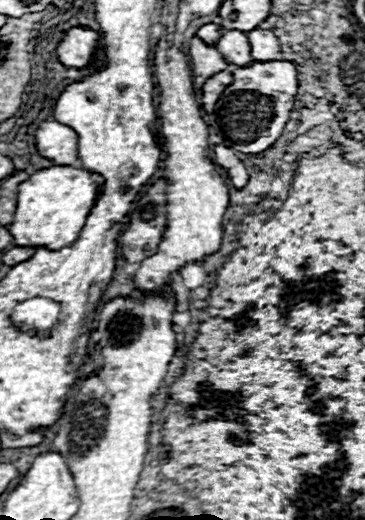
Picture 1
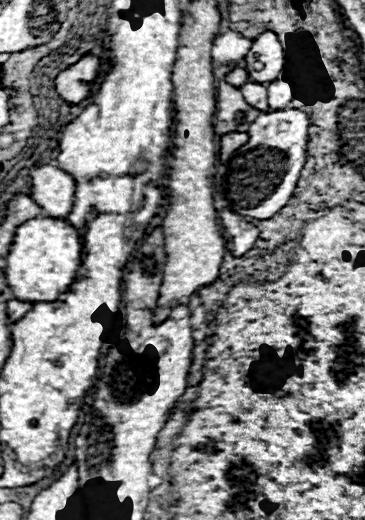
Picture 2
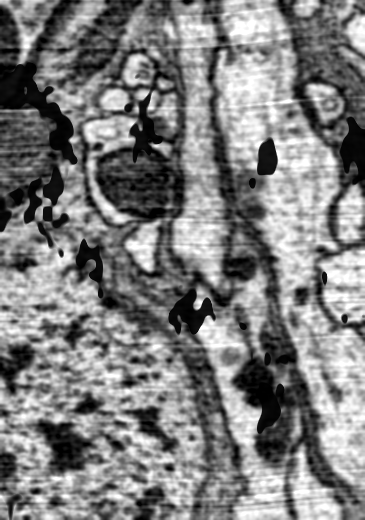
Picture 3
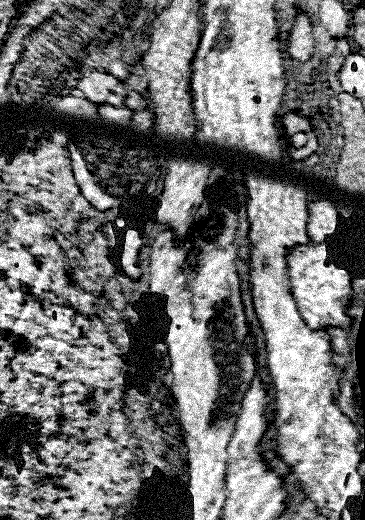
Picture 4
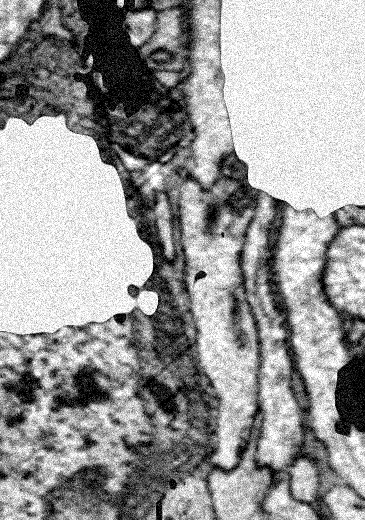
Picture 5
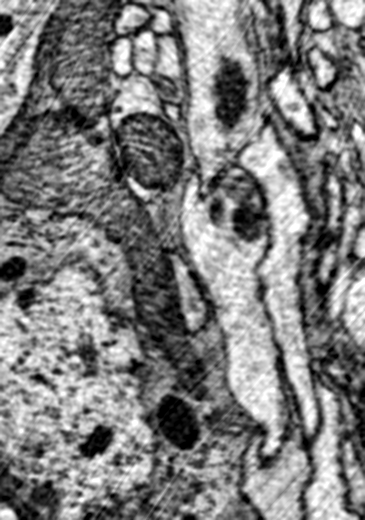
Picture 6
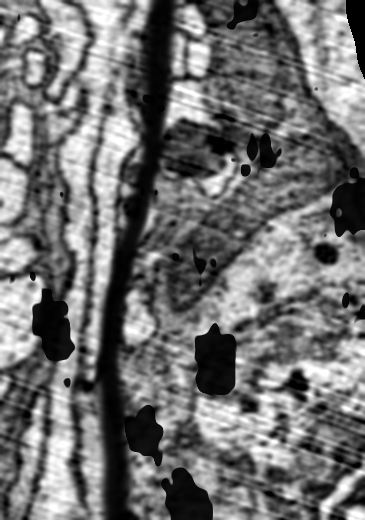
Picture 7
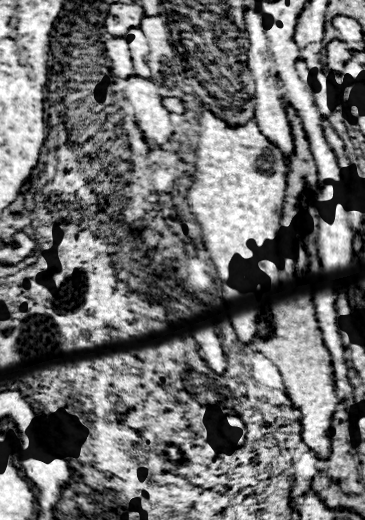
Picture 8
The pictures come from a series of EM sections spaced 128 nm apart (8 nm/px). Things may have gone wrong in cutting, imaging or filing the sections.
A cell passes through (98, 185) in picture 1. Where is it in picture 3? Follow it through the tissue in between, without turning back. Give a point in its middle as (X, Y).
(352, 281)

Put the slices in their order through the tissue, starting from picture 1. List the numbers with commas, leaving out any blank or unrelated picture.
1, 2, 3, 4, 5, 6, 7, 8

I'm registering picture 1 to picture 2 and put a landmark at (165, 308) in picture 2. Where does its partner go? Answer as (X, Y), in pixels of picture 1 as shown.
(156, 252)

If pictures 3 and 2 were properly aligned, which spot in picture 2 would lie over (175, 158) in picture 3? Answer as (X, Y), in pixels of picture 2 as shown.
(213, 144)

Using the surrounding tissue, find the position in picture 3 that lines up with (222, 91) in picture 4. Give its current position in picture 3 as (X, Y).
(247, 55)

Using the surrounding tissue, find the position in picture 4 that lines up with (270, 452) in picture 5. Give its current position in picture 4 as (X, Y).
(244, 499)

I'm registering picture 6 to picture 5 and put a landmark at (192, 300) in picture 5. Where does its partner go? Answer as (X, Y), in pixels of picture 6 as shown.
(213, 340)

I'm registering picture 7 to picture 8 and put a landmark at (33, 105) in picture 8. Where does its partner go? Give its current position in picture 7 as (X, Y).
(309, 86)

